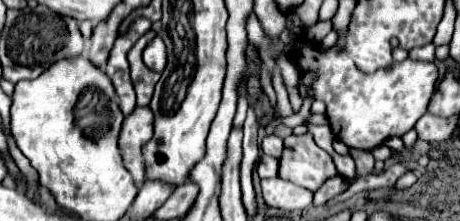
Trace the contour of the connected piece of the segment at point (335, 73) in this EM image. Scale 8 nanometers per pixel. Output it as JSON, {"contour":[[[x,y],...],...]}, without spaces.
{"contour":[[[306,41],[296,55],[296,67],[300,73],[314,71],[316,81],[312,85],[314,99],[326,105],[334,135],[348,147],[374,149],[392,135],[404,135],[426,113],[430,97],[438,83],[438,69],[434,63],[406,59],[394,63],[390,69],[376,71],[372,75],[358,71],[354,61],[336,47],[320,51],[314,43]]]}

